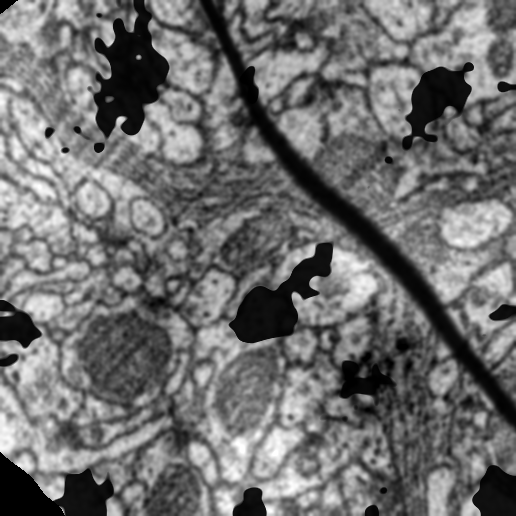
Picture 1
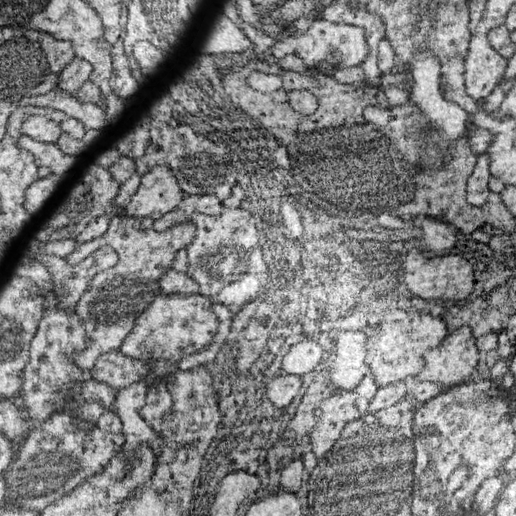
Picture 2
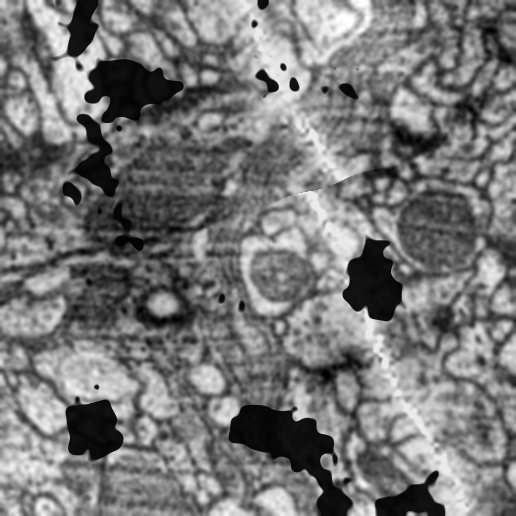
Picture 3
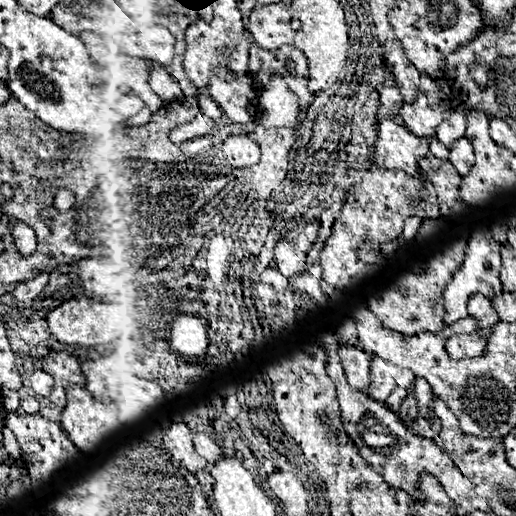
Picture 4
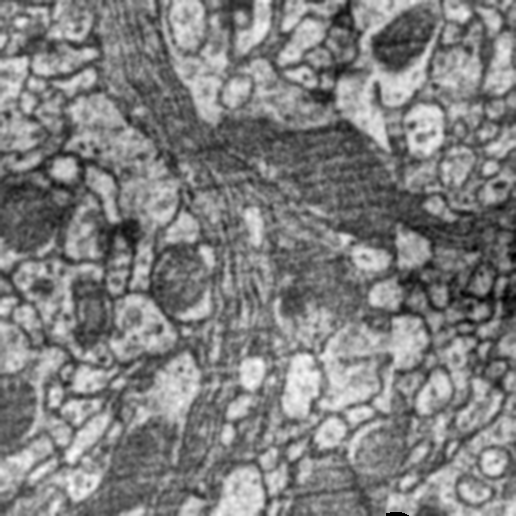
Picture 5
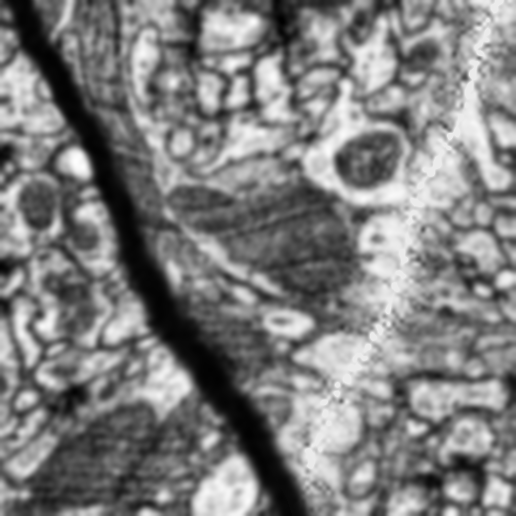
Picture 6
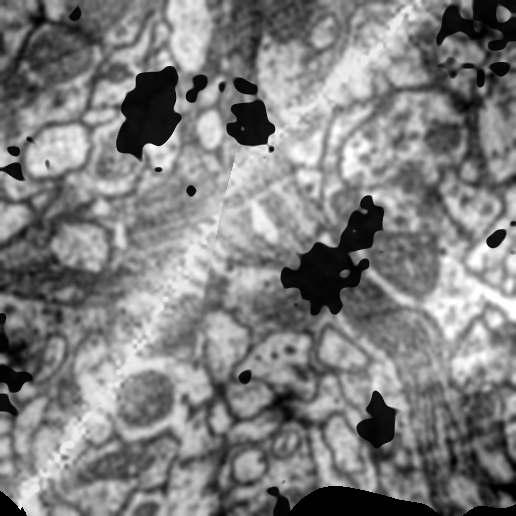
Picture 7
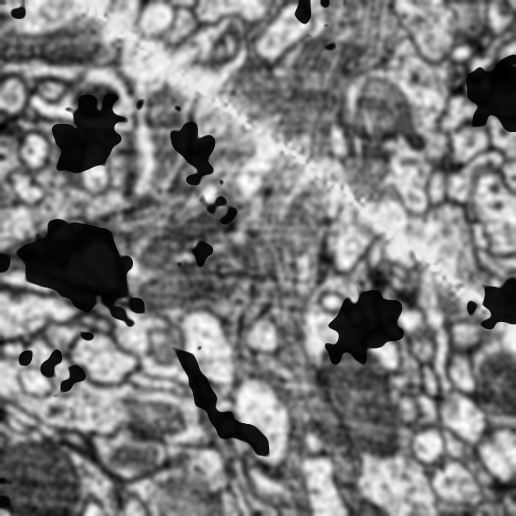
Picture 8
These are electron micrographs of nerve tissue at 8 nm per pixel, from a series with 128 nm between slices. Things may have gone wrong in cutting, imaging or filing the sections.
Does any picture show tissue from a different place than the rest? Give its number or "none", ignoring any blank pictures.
none

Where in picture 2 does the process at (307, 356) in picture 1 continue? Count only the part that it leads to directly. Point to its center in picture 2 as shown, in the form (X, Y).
(172, 283)

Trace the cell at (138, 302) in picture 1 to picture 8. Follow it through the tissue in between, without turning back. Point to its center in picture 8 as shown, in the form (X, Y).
(508, 223)

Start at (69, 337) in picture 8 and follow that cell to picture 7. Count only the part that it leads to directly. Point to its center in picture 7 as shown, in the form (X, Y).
(17, 185)

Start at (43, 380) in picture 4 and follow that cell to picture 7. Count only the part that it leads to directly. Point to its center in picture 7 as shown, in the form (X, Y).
(36, 203)

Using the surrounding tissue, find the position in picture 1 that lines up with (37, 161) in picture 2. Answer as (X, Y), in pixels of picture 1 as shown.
(52, 330)

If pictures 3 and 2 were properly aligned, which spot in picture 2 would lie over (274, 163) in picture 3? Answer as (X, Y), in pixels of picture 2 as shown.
(230, 140)

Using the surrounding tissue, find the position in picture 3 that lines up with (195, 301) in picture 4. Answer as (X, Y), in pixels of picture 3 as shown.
(174, 273)

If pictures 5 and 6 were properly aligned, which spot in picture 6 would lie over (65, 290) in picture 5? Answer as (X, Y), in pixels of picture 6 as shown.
(71, 280)

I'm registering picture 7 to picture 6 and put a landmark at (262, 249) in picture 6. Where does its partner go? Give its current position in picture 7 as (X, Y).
(183, 305)

